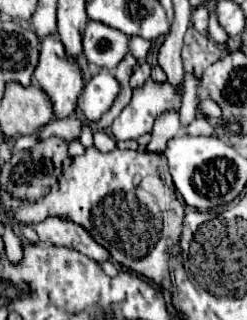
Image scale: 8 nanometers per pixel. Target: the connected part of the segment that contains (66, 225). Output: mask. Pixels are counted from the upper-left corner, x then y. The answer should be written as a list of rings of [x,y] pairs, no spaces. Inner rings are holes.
[[[47,217],[39,223],[33,223],[33,229],[39,235],[39,241],[53,243],[53,245],[65,245],[71,249],[77,249],[79,253],[85,253],[87,257],[95,261],[105,261],[109,259],[109,251],[99,245],[87,229],[81,225],[63,219],[63,217]]]

